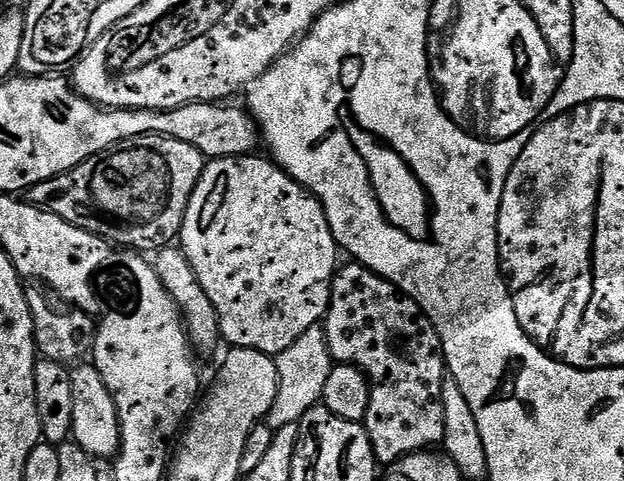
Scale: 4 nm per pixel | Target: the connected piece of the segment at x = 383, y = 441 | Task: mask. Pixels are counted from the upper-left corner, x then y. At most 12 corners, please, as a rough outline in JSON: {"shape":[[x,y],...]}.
{"shape":[[361,263],[332,278],[333,360],[368,378],[377,464],[443,444],[444,350]]}

